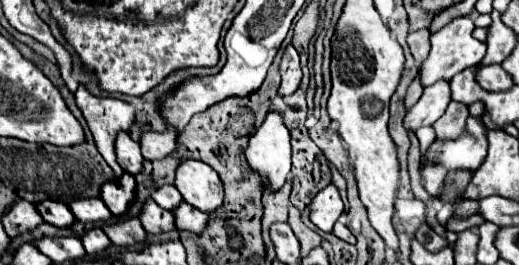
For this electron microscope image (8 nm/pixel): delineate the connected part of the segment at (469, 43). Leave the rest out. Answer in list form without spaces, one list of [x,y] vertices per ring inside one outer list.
[[[459,17],[459,19],[453,19],[443,29],[439,29],[437,33],[431,33],[431,37],[429,37],[429,43],[431,43],[429,57],[419,67],[419,75],[421,75],[421,85],[423,87],[429,87],[429,85],[433,85],[433,83],[437,83],[441,79],[443,81],[451,81],[453,75],[457,75],[459,71],[481,63],[481,59],[485,57],[487,45],[477,41],[471,35],[473,29],[475,29],[475,25],[473,25],[473,21],[469,17]]]

